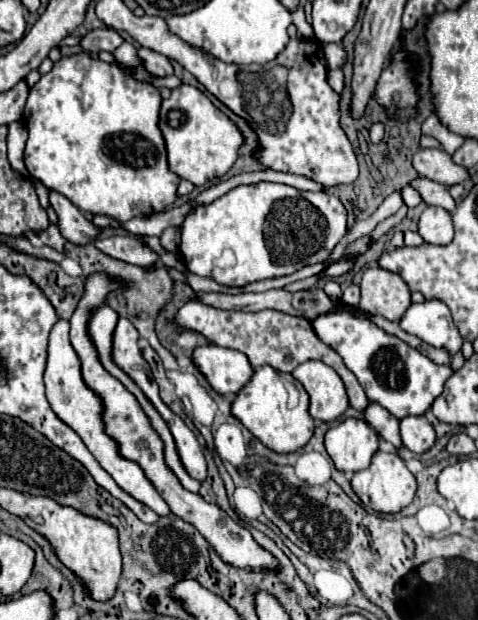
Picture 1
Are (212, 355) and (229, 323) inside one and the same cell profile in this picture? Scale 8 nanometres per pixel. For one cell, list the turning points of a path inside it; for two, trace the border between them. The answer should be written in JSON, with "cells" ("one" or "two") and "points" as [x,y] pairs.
{"cells":"two","points":[[210,343],[215,344],[215,346],[232,348],[242,352],[249,359],[249,364],[254,369]]}

